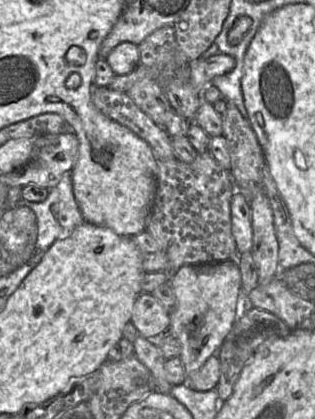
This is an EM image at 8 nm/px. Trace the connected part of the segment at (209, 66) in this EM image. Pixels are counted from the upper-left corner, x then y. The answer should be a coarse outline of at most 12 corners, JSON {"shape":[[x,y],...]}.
{"shape":[[218,53],[192,60],[190,83],[204,92],[215,77],[230,72],[234,57]]}

